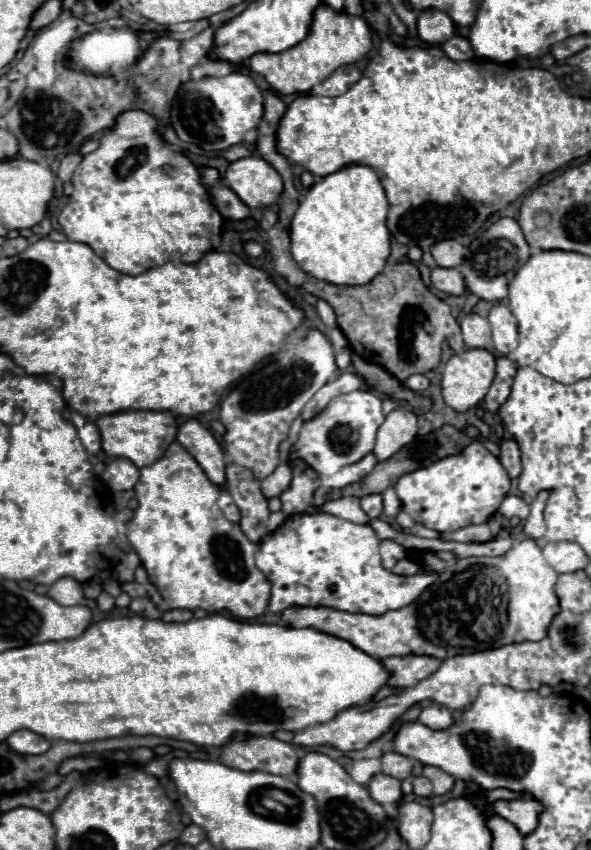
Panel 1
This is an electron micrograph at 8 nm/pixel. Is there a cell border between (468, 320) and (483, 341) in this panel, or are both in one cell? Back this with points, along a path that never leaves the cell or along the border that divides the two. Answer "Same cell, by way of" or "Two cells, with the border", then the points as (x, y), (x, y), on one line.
Same cell, by way of (466, 328)

